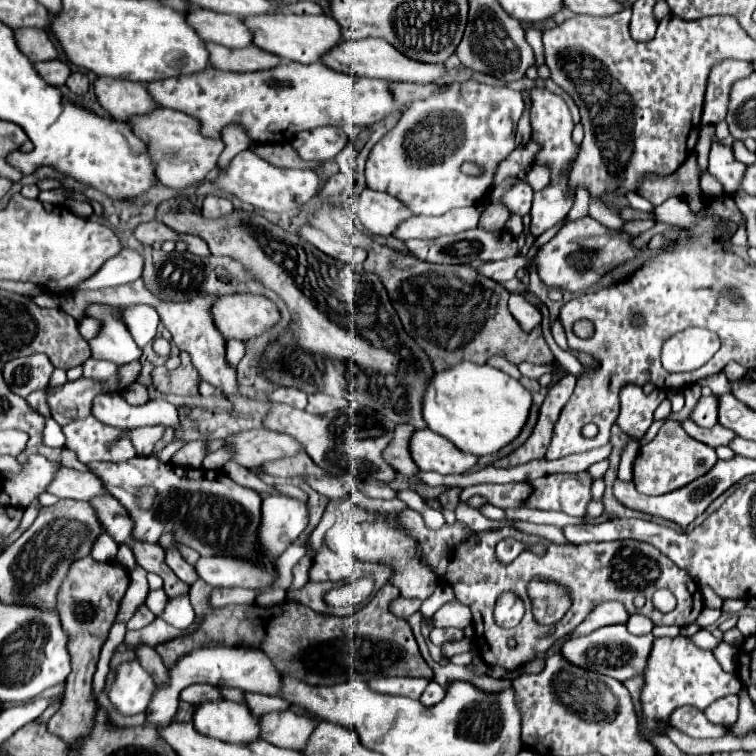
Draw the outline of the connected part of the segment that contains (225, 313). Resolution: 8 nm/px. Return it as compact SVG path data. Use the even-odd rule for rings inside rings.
M222 296L210 308L212 320L226 340L248 340L274 326L280 318L276 304L264 296Z

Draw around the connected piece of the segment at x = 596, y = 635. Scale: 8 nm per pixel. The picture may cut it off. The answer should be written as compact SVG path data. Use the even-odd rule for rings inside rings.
M624 624L604 626L604 628L598 628L596 632L588 634L588 636L578 636L578 638L568 640L562 646L562 656L578 668L598 672L598 674L604 674L604 676L612 676L618 682L624 682L624 680L644 672L646 656L650 654L652 640L654 640L652 634L644 634L644 636L630 634Z

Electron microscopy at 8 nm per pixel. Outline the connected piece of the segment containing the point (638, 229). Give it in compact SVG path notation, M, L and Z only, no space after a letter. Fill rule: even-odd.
M632 220L632 222L626 222L618 232L628 234L628 236L638 236L638 234L642 234L642 232L650 230L652 226L654 226L654 222L652 222L652 220Z

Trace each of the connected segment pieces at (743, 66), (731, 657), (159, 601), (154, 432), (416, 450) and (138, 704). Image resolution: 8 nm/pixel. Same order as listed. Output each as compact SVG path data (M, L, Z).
M720 60L712 66L712 70L720 69L725 71L724 77L721 77L722 84L730 85L732 80L740 80L746 78L752 72L752 64L750 62L742 62L742 60Z
M720 642L712 652L719 664L724 666L726 672L734 672L734 670L736 670L736 652L738 652L738 650L736 650L734 646L728 646L728 644Z
M163 589L158 590L150 590L148 592L148 596L146 596L146 606L152 610L152 614L158 618L158 616L162 616L162 612L164 612L164 606L166 606L166 602L168 602L169 598L164 592Z
M144 426L144 428L126 430L124 436L134 444L134 448L136 448L138 454L150 456L156 440L162 438L162 432L164 432L164 426Z
M428 428L416 430L410 438L410 456L420 470L438 474L464 474L476 466L474 456L460 452L450 440L430 432Z
M138 660L122 664L116 672L114 684L108 688L108 696L112 704L122 714L144 712L150 702L152 692L154 692L154 680L138 664Z

